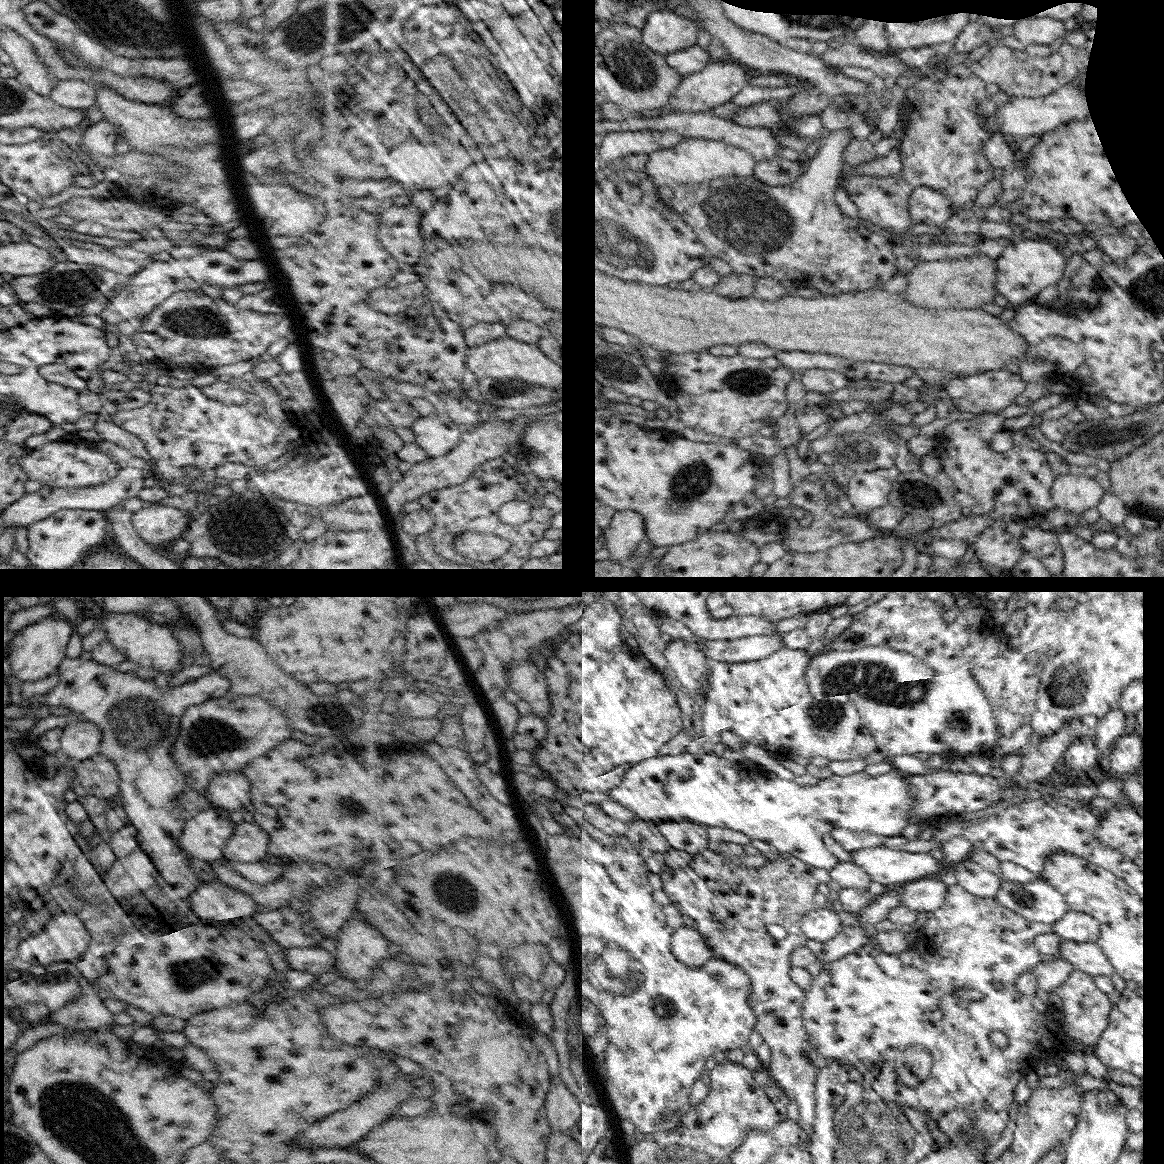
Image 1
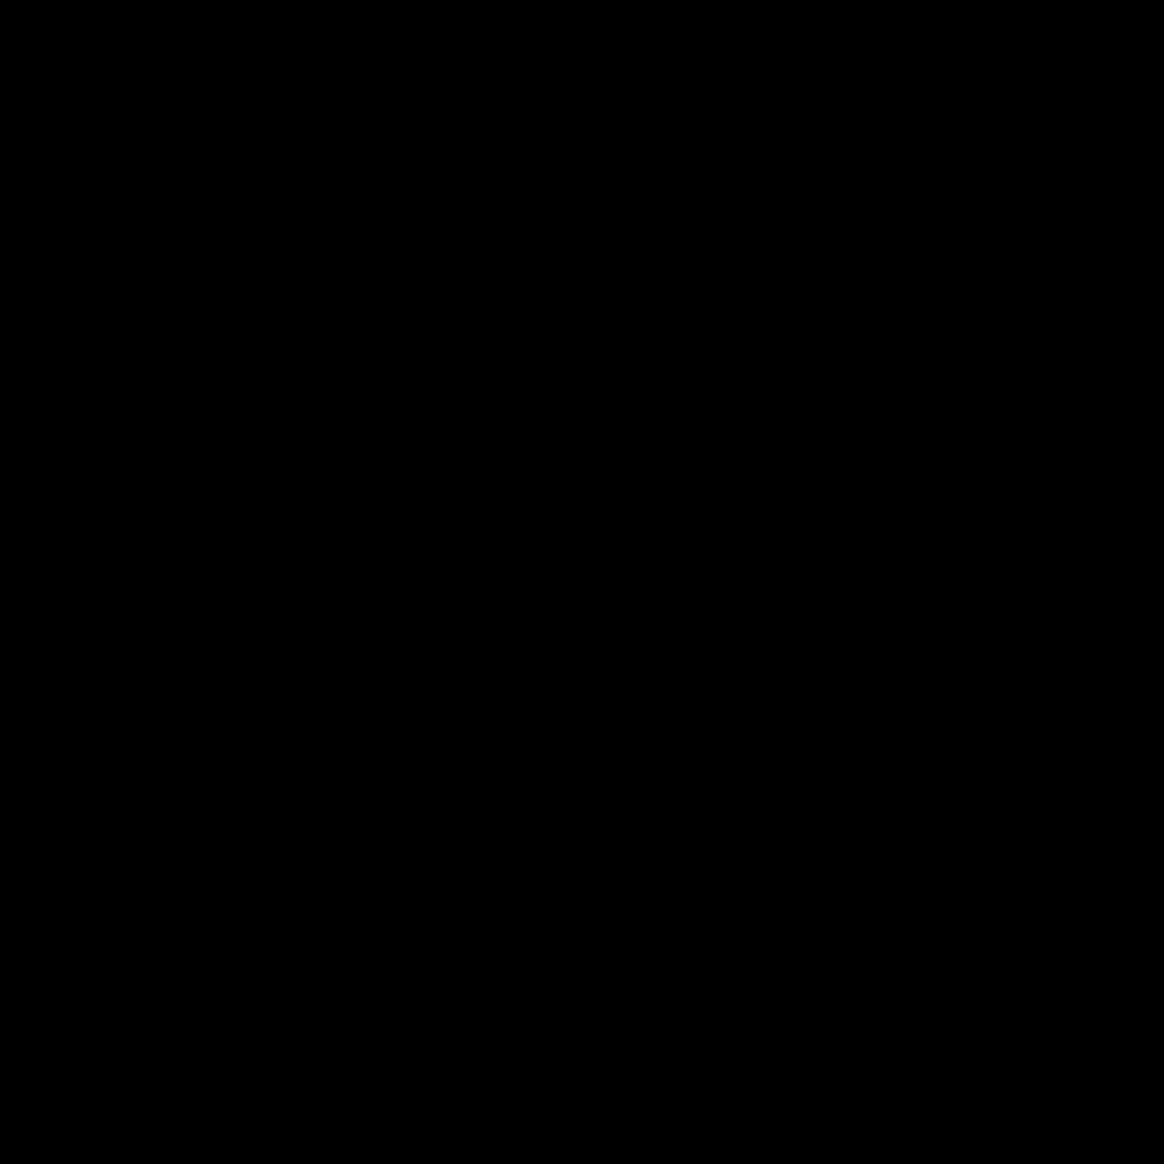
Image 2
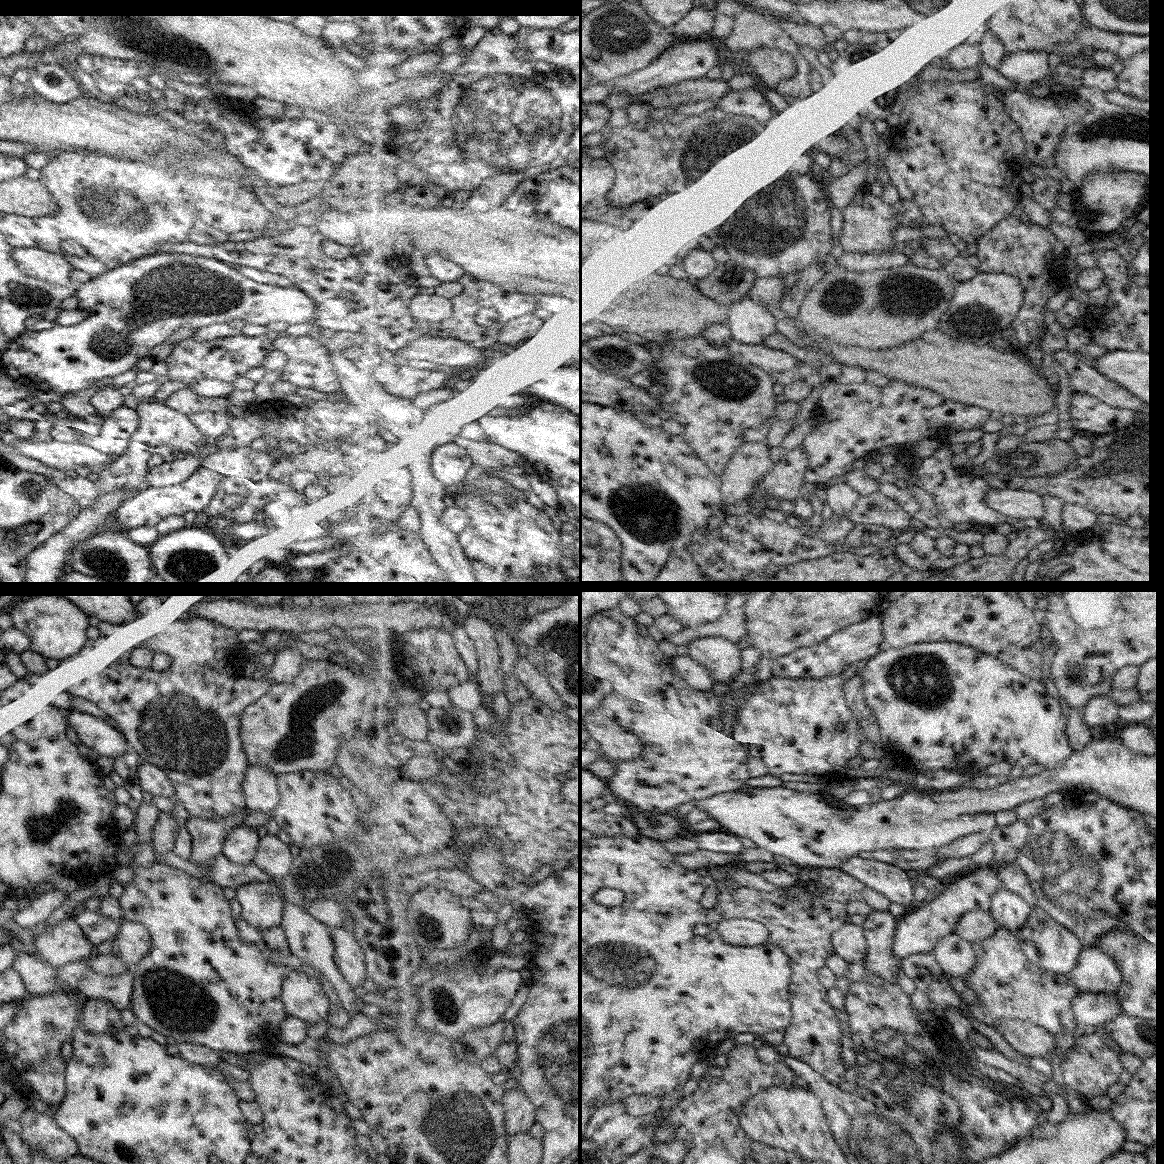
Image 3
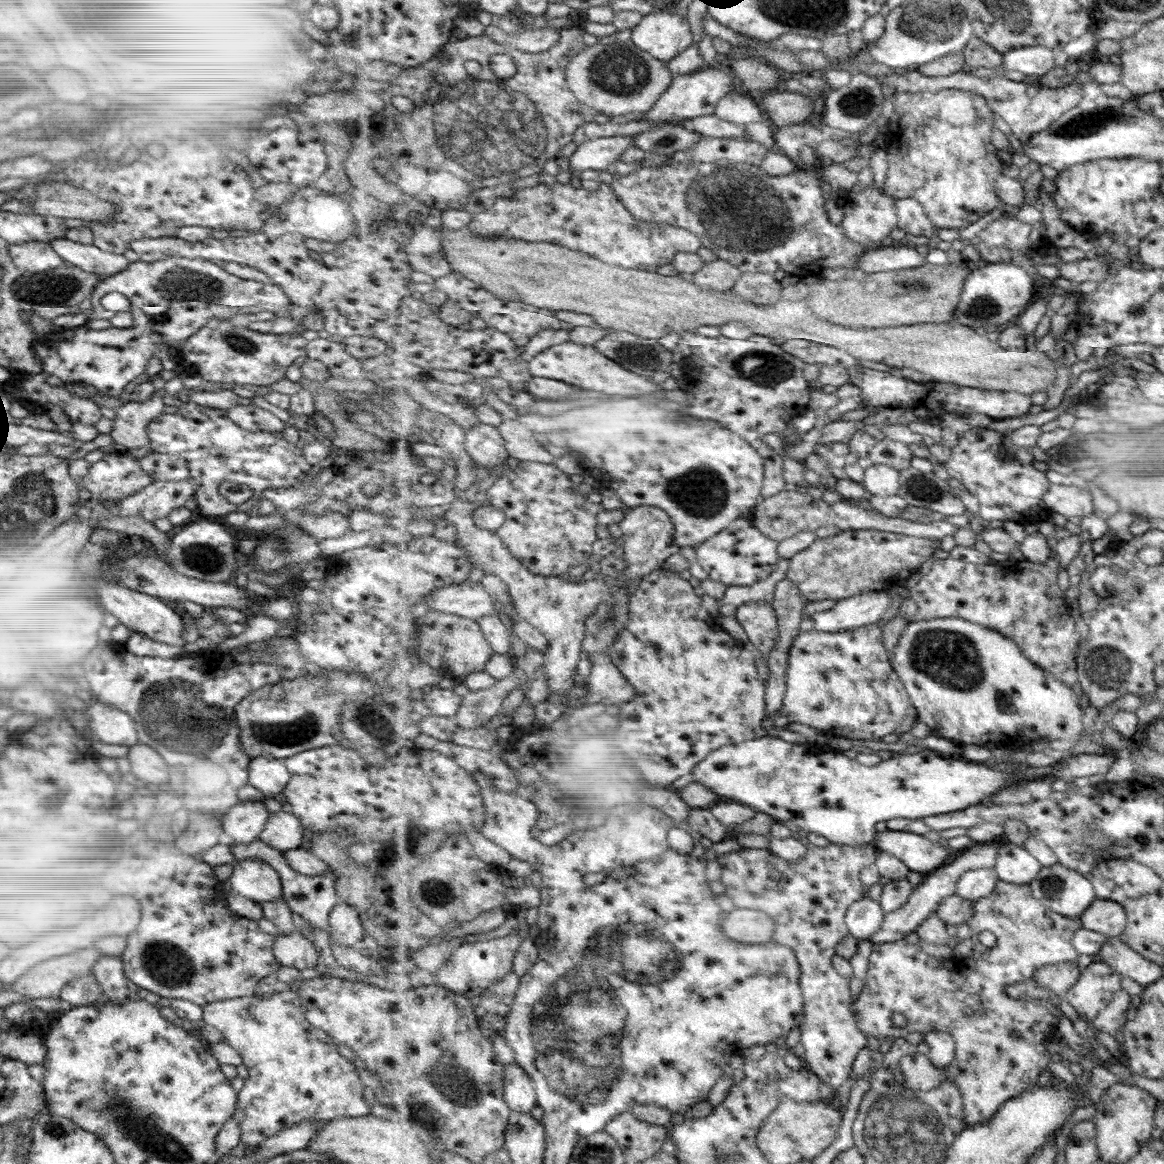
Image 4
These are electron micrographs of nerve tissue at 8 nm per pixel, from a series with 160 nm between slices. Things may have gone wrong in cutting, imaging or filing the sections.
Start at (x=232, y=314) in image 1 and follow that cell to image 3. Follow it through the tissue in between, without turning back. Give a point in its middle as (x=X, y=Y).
(x=190, y=361)

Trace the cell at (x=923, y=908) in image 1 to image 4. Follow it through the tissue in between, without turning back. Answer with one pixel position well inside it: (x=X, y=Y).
(x=978, y=884)

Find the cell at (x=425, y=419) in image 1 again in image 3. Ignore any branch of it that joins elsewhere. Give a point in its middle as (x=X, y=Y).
(x=452, y=464)

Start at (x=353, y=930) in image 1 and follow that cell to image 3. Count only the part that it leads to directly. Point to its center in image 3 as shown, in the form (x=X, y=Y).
(x=347, y=953)

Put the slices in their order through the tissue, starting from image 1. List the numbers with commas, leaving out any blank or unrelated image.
1, 4, 3

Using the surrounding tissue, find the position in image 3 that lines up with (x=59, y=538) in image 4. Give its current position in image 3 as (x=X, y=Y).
(x=54, y=547)

